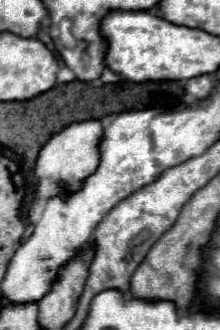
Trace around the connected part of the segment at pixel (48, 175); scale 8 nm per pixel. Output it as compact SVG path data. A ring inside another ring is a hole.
M100 120L70 124L60 134L54 134L46 142L46 146L40 150L40 156L36 162L36 176L38 176L36 196L40 196L40 198L54 196L60 190L60 186L58 186L60 180L64 180L68 184L68 190L80 188L80 180L90 176L98 166L100 136L102 136L102 122Z

